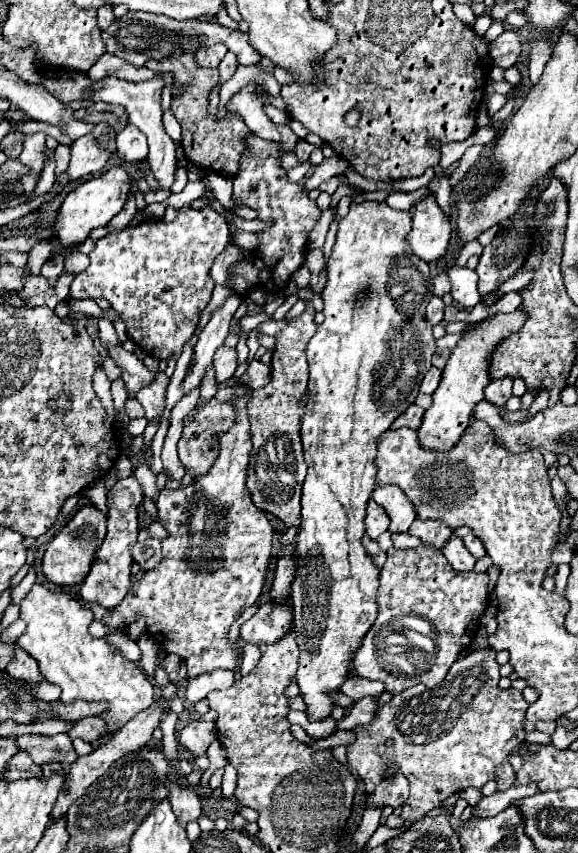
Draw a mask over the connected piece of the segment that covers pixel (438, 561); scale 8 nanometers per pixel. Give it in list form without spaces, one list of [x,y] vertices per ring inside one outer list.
[[[429,546],[387,550],[377,590],[379,616],[355,652],[353,668],[361,678],[381,680],[385,690],[399,694],[411,686],[437,686],[459,652],[475,636],[479,616],[489,606],[489,574],[457,572],[445,556]]]

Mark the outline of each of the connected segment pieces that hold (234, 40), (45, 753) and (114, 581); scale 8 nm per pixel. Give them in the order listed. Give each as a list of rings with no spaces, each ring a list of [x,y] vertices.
[[[127,12],[123,18],[115,18],[109,28],[101,32],[101,38],[105,42],[105,48],[109,54],[115,54],[117,58],[133,64],[133,66],[145,66],[147,60],[167,60],[171,56],[179,54],[191,54],[199,48],[209,48],[213,44],[227,44],[229,52],[237,56],[237,62],[243,66],[257,64],[261,60],[259,52],[251,48],[247,34],[239,30],[229,30],[217,22],[201,22],[201,20],[171,20],[163,14],[149,14],[149,12]]]
[[[21,734],[21,736],[15,736],[15,742],[19,750],[27,752],[33,758],[35,764],[61,760],[63,768],[67,768],[67,764],[73,764],[77,760],[71,738],[67,734],[55,734],[55,736]]]
[[[123,478],[119,480],[107,494],[107,536],[103,544],[95,552],[95,560],[91,562],[91,570],[81,586],[81,598],[101,604],[103,608],[115,606],[123,594],[127,594],[127,582],[131,580],[131,552],[129,544],[137,540],[139,526],[137,526],[137,508],[143,502],[143,488],[137,478]]]

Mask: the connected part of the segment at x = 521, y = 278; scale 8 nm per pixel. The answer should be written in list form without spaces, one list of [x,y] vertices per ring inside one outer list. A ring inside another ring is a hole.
[[[531,271],[517,273],[515,276],[502,283],[497,292],[493,295],[493,298],[490,298],[488,302],[492,302],[492,299],[497,300],[506,293],[521,290],[524,286],[529,284],[532,278],[533,272]]]

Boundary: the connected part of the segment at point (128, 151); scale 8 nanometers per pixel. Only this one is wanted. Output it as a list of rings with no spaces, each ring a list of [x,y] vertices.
[[[125,126],[117,134],[119,142],[119,158],[127,162],[145,160],[147,158],[147,138],[143,138],[143,132],[137,126]]]

